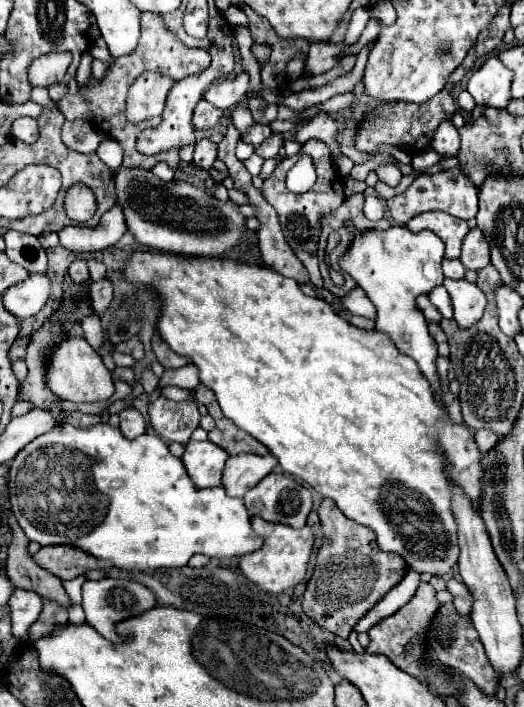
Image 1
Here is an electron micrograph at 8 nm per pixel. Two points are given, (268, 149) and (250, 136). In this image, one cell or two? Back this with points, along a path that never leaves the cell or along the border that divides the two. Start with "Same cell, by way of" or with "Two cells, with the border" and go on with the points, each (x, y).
Two cells, with the border (255, 148), (257, 147), (257, 145), (260, 145), (263, 141), (266, 141), (272, 134)

